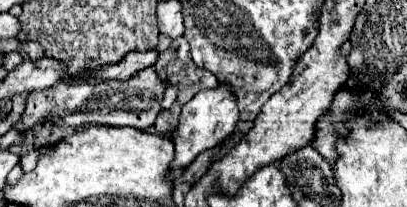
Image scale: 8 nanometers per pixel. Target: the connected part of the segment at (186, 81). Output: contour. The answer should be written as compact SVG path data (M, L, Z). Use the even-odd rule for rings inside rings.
M177 37L171 47L159 55L153 69L159 73L163 83L177 87L177 103L181 105L191 101L195 93L203 89L215 89L215 85L219 83L211 71L199 69L191 61L185 37Z

